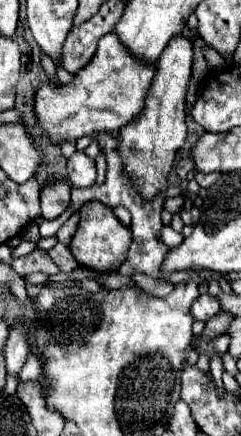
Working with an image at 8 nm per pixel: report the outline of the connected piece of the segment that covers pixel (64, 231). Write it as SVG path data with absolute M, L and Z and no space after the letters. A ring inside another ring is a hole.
M74 213L74 215L64 223L64 227L56 233L56 237L58 237L58 239L72 239L72 235L74 235L74 225L78 225L78 213Z

